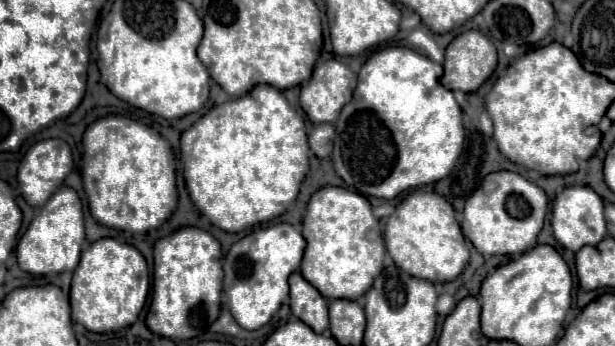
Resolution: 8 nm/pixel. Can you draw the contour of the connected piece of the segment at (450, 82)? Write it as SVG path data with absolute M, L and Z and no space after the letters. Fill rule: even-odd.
M465 31L445 49L443 87L449 91L471 93L495 71L495 45L479 31Z

